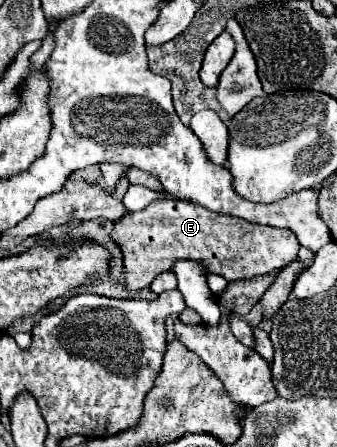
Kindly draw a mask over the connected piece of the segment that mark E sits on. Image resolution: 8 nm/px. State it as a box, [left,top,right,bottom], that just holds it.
[112,197,300,289]

